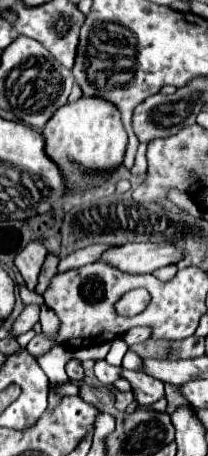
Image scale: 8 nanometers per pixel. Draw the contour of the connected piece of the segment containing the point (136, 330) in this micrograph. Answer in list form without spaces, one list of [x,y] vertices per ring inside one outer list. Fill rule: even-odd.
[[[134,327],[127,331],[123,339],[125,342],[131,346],[136,343],[140,343],[140,341],[143,341],[144,339],[148,339],[151,336],[151,329],[149,327]]]

